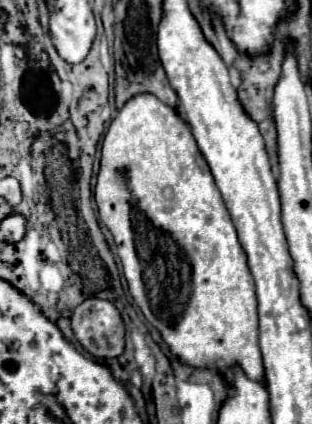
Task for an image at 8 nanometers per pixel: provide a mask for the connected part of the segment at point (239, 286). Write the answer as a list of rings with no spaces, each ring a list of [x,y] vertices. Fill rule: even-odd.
[[[144,93],[134,95],[116,115],[116,119],[110,123],[108,133],[102,141],[102,161],[100,161],[100,173],[94,189],[94,199],[98,205],[98,215],[114,235],[114,243],[118,249],[118,257],[122,261],[122,271],[128,281],[128,289],[136,305],[142,309],[148,323],[152,323],[164,337],[164,341],[170,345],[170,351],[178,355],[186,365],[192,367],[214,367],[216,361],[224,361],[226,367],[232,367],[238,363],[242,371],[260,383],[264,383],[264,367],[262,367],[262,355],[258,347],[258,301],[256,301],[256,285],[252,279],[252,273],[248,271],[248,259],[244,255],[244,249],[240,247],[236,227],[228,215],[228,209],[224,207],[224,199],[220,195],[220,189],[216,187],[216,181],[212,179],[212,173],[208,171],[208,163],[202,157],[196,139],[188,127],[188,123],[180,117],[180,113],[166,103],[160,103],[156,95]]]

